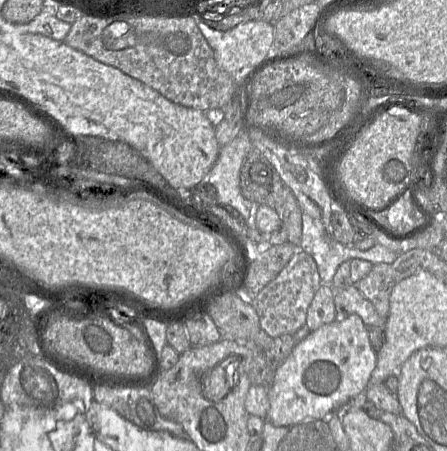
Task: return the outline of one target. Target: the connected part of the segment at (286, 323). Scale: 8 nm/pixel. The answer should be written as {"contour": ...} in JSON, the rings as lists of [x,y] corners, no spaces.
{"contour":[[[303,250],[294,253],[282,271],[252,300],[261,329],[272,338],[296,333],[306,325],[308,308],[320,286],[321,279],[313,257]]]}

